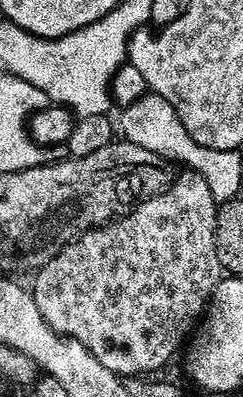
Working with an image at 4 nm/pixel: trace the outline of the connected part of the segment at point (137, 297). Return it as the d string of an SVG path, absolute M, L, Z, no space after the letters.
M188 170L182 171L174 179L173 183L160 192L158 196L152 196L149 200L143 200L133 211L119 220L113 220L110 224L104 224L102 228L92 228L87 234L83 234L74 244L69 244L55 257L50 264L36 273L37 281L31 284L31 291L43 318L61 336L68 336L70 340L78 340L107 370L111 370L116 376L122 378L145 378L148 372L157 372L165 368L173 360L173 355L182 348L190 339L191 333L198 327L199 321L206 314L209 301L213 291L223 279L223 271L216 254L216 218L219 205L215 198L211 198L211 189L207 186L206 180L198 174Z

